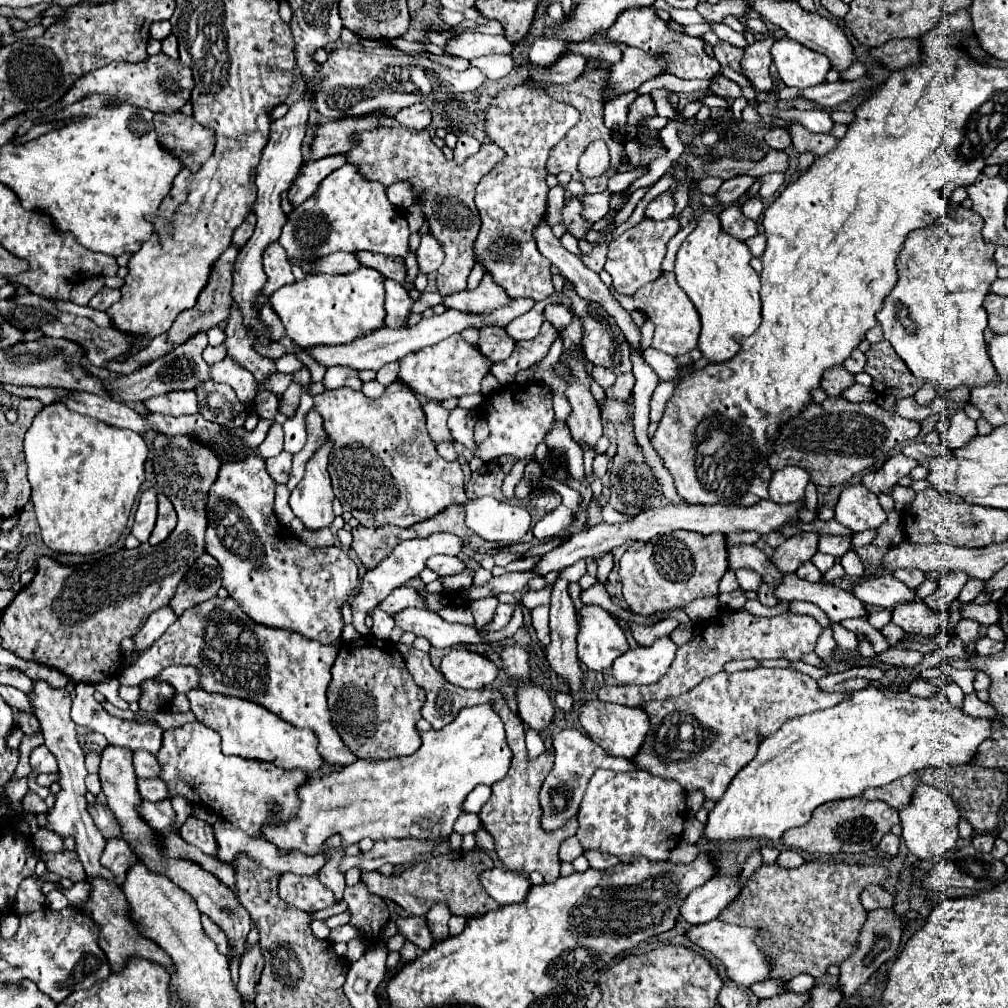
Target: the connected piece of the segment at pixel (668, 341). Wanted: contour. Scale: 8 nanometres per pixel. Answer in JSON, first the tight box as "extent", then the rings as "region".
{"extent":[614,273,700,357],"region":[[[662,273],[656,281],[652,281],[650,285],[644,285],[638,293],[626,297],[626,295],[614,295],[620,305],[624,309],[638,309],[642,313],[646,313],[646,317],[654,323],[656,331],[654,331],[654,339],[652,339],[652,347],[678,357],[678,355],[686,355],[692,349],[696,349],[698,345],[698,335],[700,335],[700,315],[696,313],[696,307],[688,301],[688,295],[676,285],[676,277],[674,273]]]}

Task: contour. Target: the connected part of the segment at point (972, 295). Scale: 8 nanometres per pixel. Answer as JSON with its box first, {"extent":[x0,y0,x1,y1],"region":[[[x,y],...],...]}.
{"extent":[876,203,998,397],"region":[[[952,203],[948,209],[952,211],[952,219],[948,223],[930,225],[908,235],[904,249],[900,251],[896,261],[898,283],[886,295],[884,307],[876,315],[878,323],[884,329],[884,339],[890,341],[908,369],[924,381],[938,383],[938,393],[942,397],[946,397],[946,393],[958,385],[966,385],[968,389],[972,389],[976,385],[986,385],[998,379],[984,345],[988,313],[982,307],[984,297],[990,293],[990,285],[996,281],[998,265],[996,261],[992,261],[996,245],[988,245],[982,239],[984,221],[976,211]]]}

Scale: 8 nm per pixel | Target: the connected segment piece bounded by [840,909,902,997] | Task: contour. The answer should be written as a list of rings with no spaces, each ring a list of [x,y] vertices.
[[[876,909],[876,911],[868,913],[868,921],[858,939],[856,953],[840,965],[840,991],[844,997],[852,997],[860,989],[860,985],[864,985],[870,979],[870,975],[878,971],[878,967],[882,963],[886,963],[888,959],[892,959],[896,955],[900,937],[902,937],[902,923],[894,911]]]

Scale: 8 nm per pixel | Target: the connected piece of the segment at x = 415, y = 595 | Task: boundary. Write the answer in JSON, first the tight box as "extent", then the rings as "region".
{"extent":[380,587,426,615],"region":[[[400,587],[400,589],[394,589],[382,603],[380,603],[380,609],[384,609],[388,615],[394,615],[402,609],[408,609],[408,607],[420,607],[420,609],[426,609],[426,603],[420,601],[422,595],[414,589],[414,587]]]}

